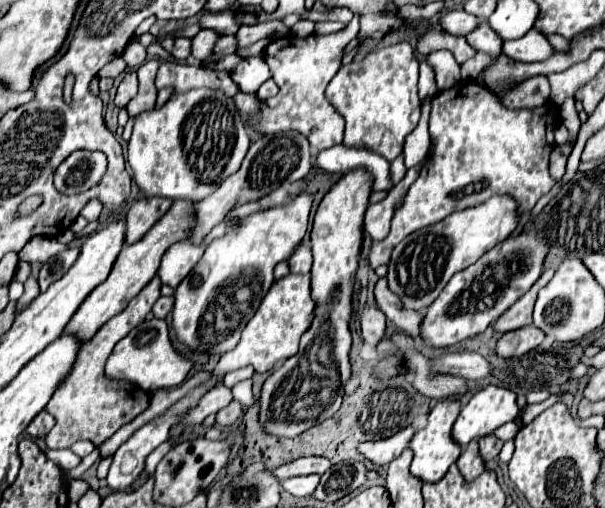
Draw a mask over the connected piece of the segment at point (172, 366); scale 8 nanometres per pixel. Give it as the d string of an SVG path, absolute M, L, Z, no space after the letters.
M150 318L144 320L140 326L132 328L112 350L104 372L110 378L116 380L126 380L132 382L136 386L140 386L146 392L154 392L158 388L172 388L178 386L188 372L192 370L192 362L188 362L186 358L182 358L170 344L168 338L168 324L166 320L158 320L158 318Z

